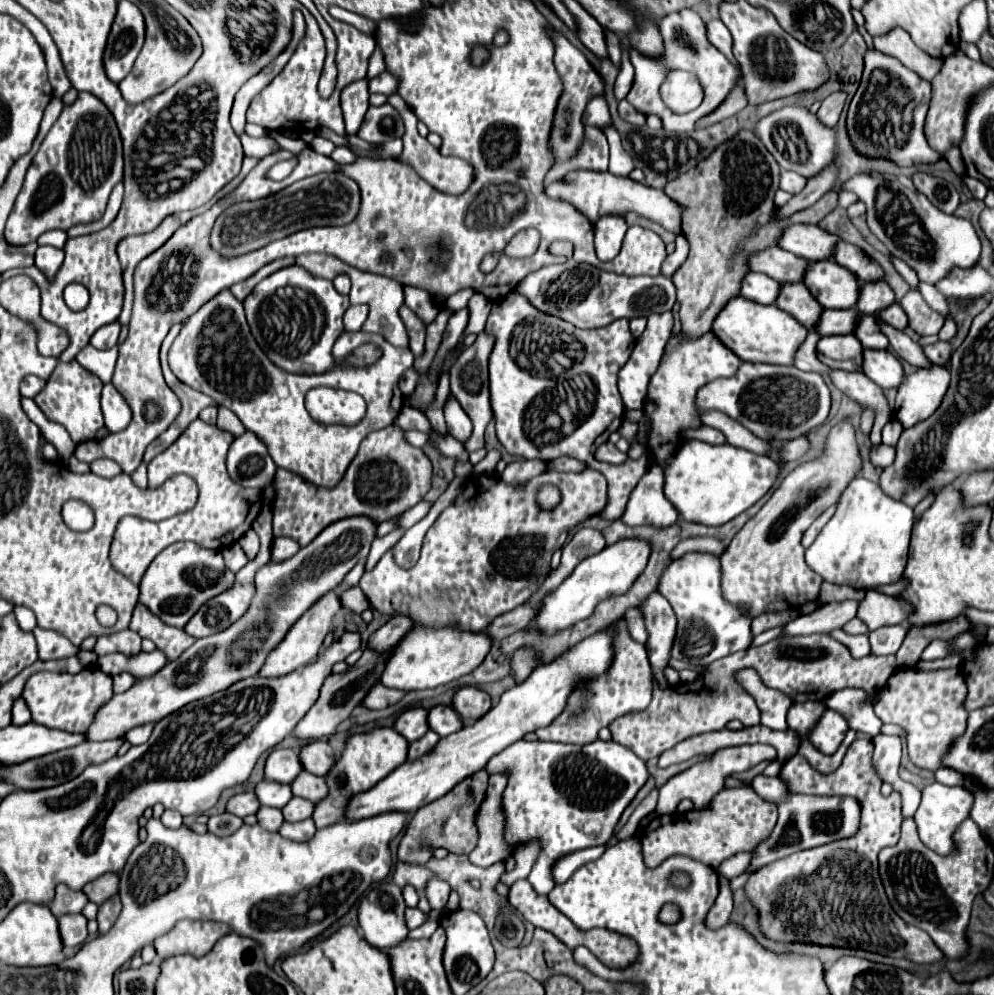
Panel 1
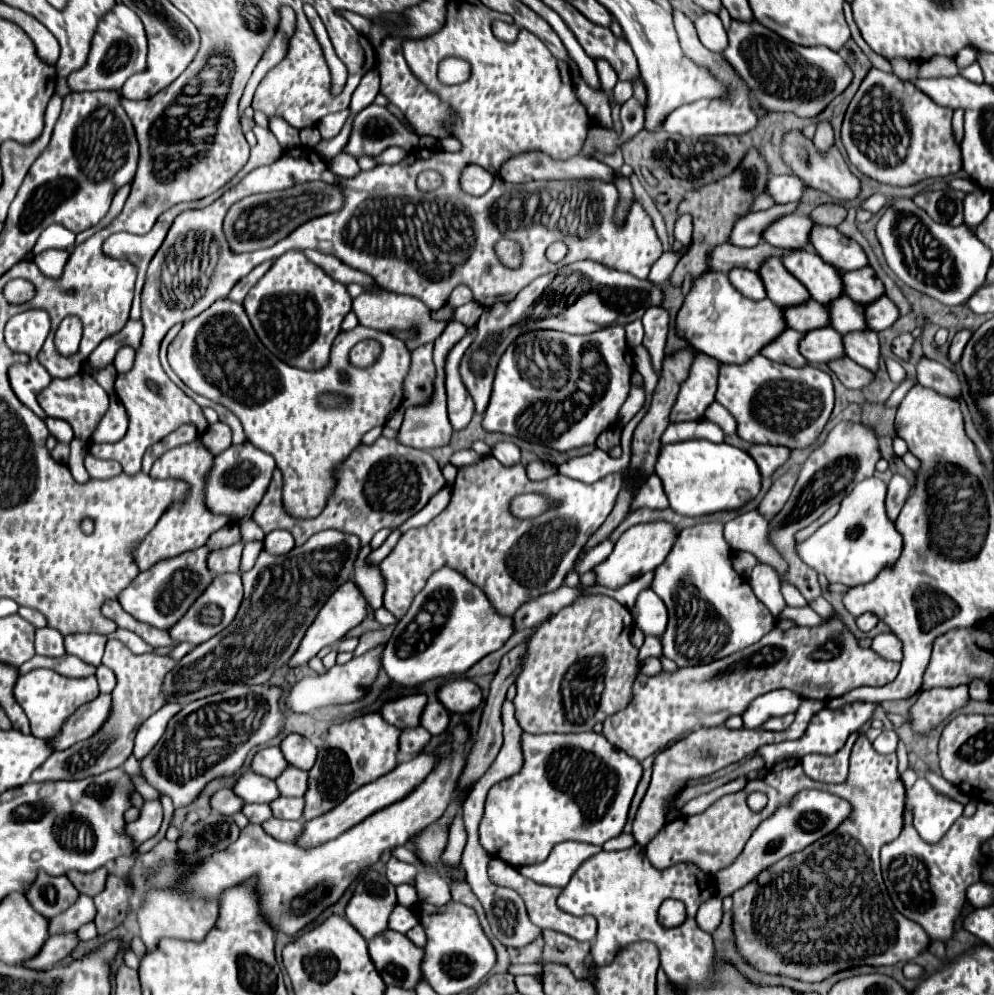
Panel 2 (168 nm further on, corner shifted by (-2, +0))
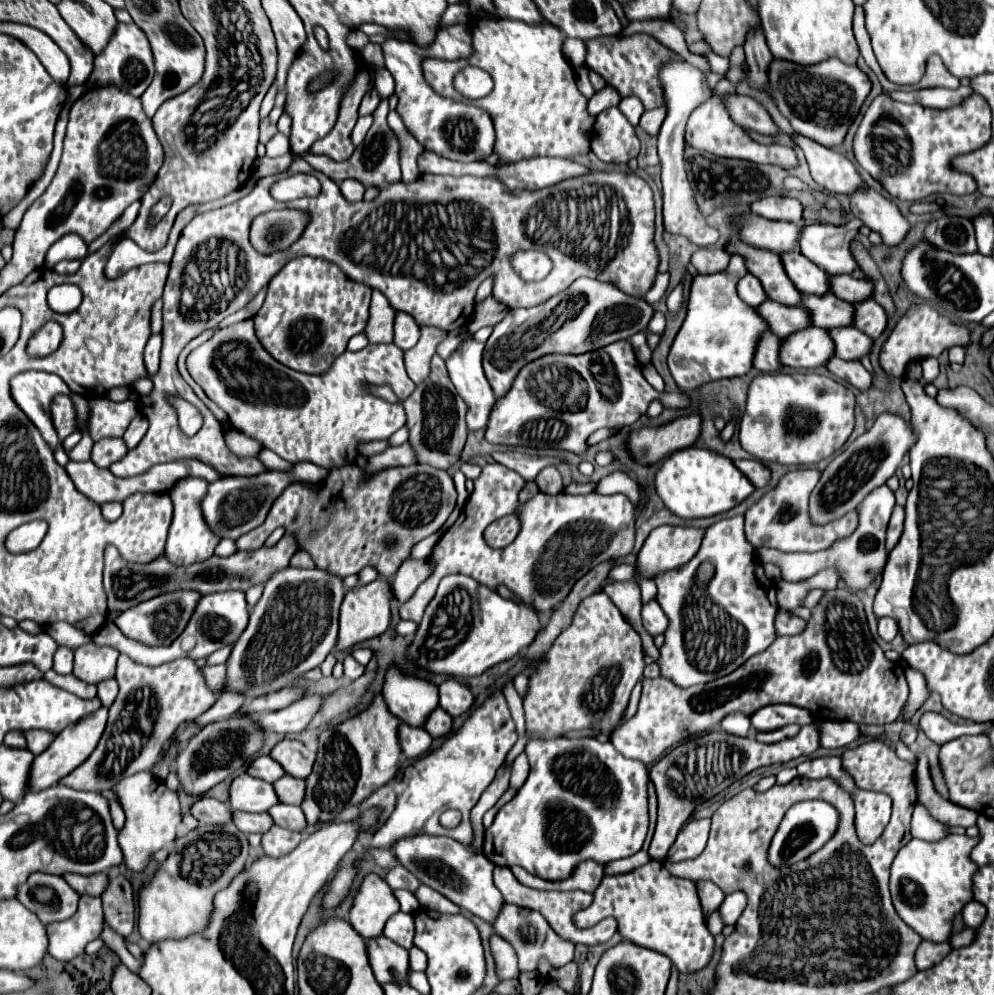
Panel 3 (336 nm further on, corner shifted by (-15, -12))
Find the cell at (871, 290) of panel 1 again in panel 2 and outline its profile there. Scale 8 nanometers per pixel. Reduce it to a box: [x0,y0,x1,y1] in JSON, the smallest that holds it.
[841,266,883,304]

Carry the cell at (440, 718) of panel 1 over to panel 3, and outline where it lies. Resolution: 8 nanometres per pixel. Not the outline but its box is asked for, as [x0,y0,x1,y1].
[424,708,452,738]

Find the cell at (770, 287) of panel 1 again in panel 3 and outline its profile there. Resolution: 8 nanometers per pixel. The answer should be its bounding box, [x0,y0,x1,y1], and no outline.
[738,274,768,308]

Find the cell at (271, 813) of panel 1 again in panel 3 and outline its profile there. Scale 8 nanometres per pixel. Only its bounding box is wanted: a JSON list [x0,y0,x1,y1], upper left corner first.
[232,810,274,834]

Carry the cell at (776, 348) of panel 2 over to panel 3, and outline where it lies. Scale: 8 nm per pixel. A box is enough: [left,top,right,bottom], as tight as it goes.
[754,332,784,372]

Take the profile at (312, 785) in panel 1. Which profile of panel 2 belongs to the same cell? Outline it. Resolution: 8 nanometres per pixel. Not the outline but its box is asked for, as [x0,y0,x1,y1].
[275,766,307,796]

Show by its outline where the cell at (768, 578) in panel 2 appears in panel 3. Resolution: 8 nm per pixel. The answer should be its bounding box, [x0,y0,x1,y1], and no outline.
[758,486,896,592]

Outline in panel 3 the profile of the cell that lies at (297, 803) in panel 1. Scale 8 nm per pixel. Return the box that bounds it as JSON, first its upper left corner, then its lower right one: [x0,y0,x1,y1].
[268,804,308,832]

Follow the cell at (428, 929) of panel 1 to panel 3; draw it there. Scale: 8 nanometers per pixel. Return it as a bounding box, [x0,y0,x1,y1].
[410,948,428,970]

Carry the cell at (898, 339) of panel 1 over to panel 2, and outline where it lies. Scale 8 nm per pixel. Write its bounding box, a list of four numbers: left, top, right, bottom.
[917,358,963,400]

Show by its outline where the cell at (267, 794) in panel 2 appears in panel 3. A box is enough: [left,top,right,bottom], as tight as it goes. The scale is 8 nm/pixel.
[230,774,280,812]

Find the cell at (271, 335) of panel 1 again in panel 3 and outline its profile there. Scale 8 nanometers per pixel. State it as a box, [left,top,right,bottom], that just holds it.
[254,256,370,374]

